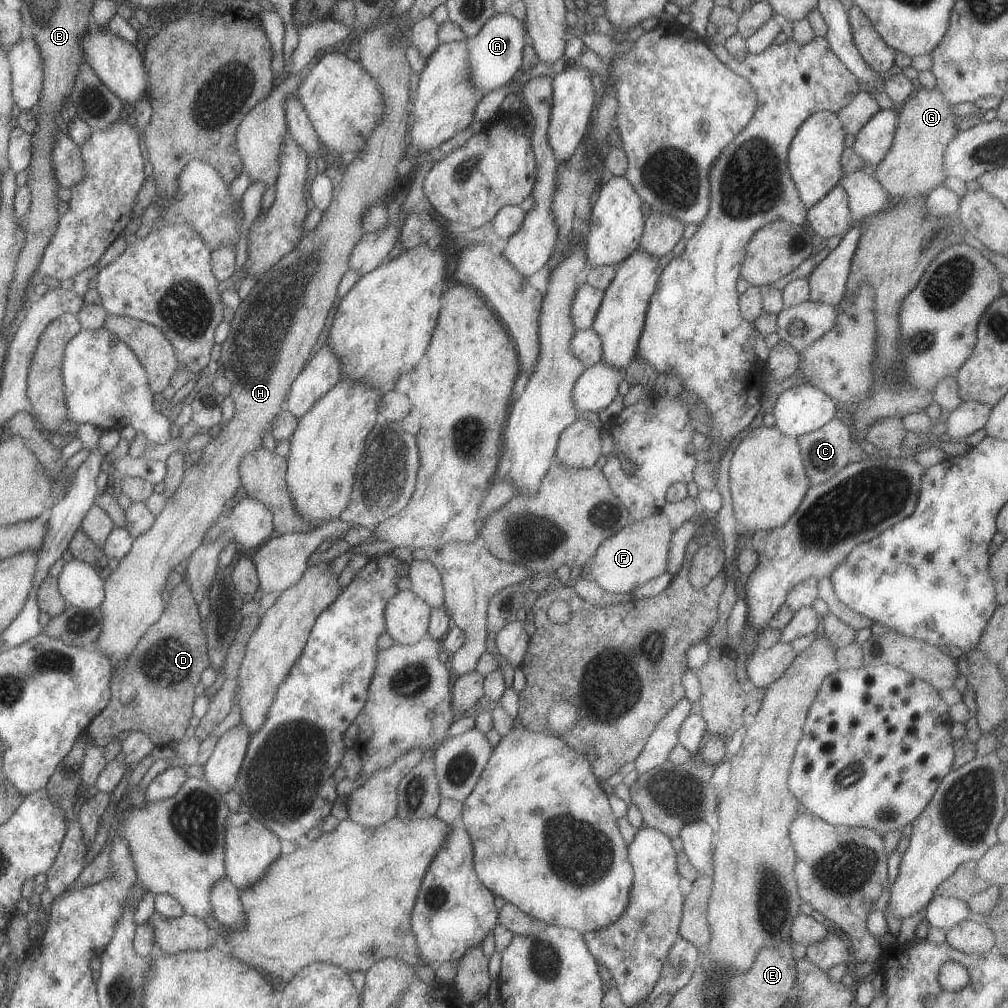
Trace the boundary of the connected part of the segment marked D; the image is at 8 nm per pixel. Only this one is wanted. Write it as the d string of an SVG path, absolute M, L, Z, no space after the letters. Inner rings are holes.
M183 579L171 592L170 600L165 604L160 620L146 630L142 640L138 642L132 654L118 664L113 670L110 682L112 698L108 706L94 717L87 728L87 733L102 747L107 740L115 738L120 732L142 731L152 738L158 749L179 741L189 727L190 718L193 716L195 700L194 688L200 682L202 672L210 666L208 656L208 640L204 629L204 621L198 612L198 605L192 598L190 585Z

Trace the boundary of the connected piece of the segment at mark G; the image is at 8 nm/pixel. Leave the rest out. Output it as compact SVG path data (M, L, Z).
M917 87L916 92L899 107L898 128L890 152L881 160L873 173L887 196L892 200L910 200L918 194L927 195L944 184L944 154L946 146L958 136L958 116L952 112L952 104L938 88Z

